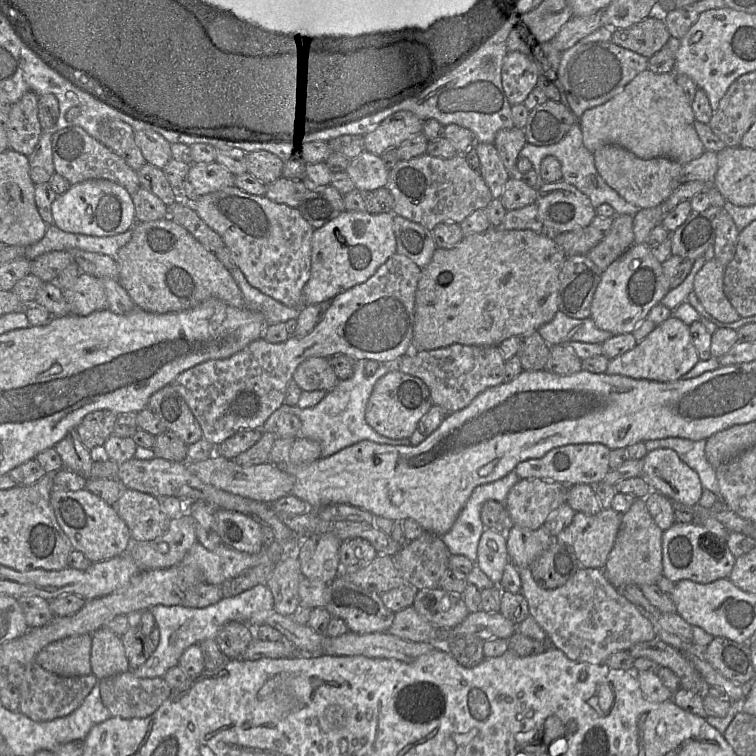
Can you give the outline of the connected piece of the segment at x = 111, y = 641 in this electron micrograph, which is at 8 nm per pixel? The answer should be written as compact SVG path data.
M106 627L92 634L91 670L98 680L129 670L128 660L120 636Z

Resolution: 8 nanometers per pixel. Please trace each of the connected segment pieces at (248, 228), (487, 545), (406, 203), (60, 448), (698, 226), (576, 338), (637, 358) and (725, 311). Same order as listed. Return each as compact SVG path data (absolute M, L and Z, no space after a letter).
M235 185L187 203L221 236L251 286L289 308L300 309L304 305L303 289L310 278L314 228L299 208L249 194Z
M485 528L477 547L475 563L497 586L500 585L504 568L509 561L506 533Z
M424 154L410 160L400 160L390 169L386 188L394 198L394 215L430 231L442 222L460 224L475 210L485 209L493 200L484 179L470 167L464 155L459 154L450 159Z
M75 429L70 430L54 448L61 456L63 468L89 478L93 454L83 445Z
M711 205L702 212L694 212L675 231L671 232L672 255L696 260L714 246L718 218L724 208Z
M560 310L556 312L550 322L542 325L537 331L550 346L569 342L602 344L614 336L608 331L599 329L590 317L586 319L570 318Z
M671 316L657 325L655 329L630 351L609 361L606 374L622 375L633 379L647 379L670 382L681 379L699 361L689 326Z
M715 258L707 261L695 276L692 292L711 316L720 322L732 323L741 317L724 294L725 268Z

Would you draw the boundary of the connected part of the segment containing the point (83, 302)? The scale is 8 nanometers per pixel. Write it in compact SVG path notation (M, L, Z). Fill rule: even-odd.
M81 273L75 283L64 290L64 295L70 314L88 316L107 308L107 296L101 280L86 273Z

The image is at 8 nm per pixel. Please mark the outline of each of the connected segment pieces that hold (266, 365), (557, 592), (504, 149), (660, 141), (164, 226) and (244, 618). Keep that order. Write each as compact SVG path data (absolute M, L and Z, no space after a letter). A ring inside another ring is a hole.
M397 252L367 281L331 299L322 319L305 336L290 336L282 343L270 343L261 337L227 359L208 360L182 372L171 384L185 400L202 429L203 437L211 444L219 446L243 429L261 429L269 416L284 404L287 385L296 368L306 359L345 354L355 360L373 359L396 364L408 353L412 349L415 294L421 271L411 259Z
M530 567L521 568L518 570L520 572L520 577L522 582L521 593L523 594L523 596L526 598L528 602L530 616L532 616L547 633L549 639L552 642L553 647L563 651L565 655L573 661L588 662L590 664L605 664L606 659L614 653L617 653L620 651L628 651L635 644L652 641L658 638L654 624L645 616L643 616L633 603L629 602L624 596L618 593L616 588L606 578L603 569L583 567L572 578L570 578L564 585L552 590L543 589L535 582L532 576L532 571Z
M506 128L500 130L495 137L493 145L495 146L509 176L511 178L520 178L517 170L517 161L521 149L526 144L526 139L521 128Z
M647 69L639 73L612 99L586 110L578 123L583 144L591 153L604 145L617 145L643 160L667 157L685 165L706 151L694 127L695 120L690 101L675 81L675 73L657 74Z
M166 217L136 222L130 241L115 256L119 282L137 308L165 314L192 309L216 298L236 308L246 308L230 271L183 226Z
M258 584L239 595L222 598L214 605L205 608L191 608L183 605L164 606L156 605L149 609L153 614L156 627L160 631L160 641L156 650L144 664L130 670L139 678L163 677L165 673L178 665L184 651L203 640L216 639L221 628L232 621L249 624L257 614L267 614L274 607L273 595L267 584Z

